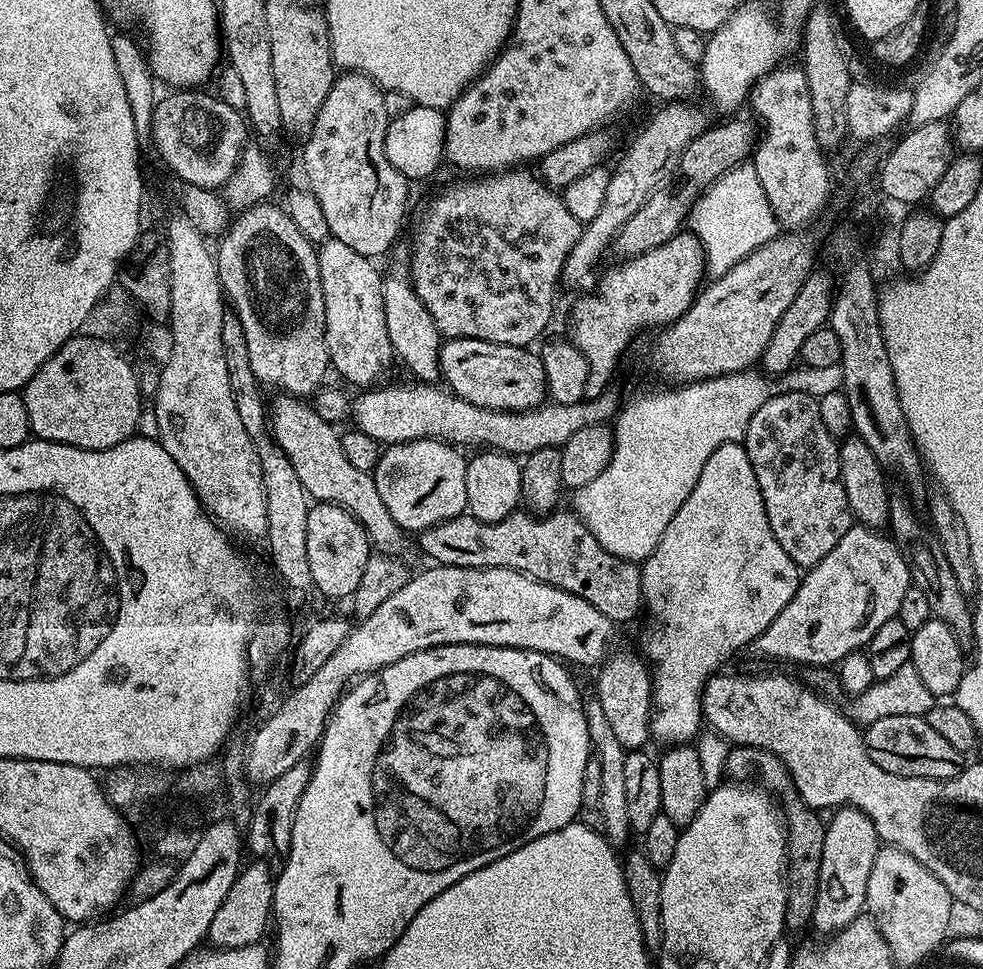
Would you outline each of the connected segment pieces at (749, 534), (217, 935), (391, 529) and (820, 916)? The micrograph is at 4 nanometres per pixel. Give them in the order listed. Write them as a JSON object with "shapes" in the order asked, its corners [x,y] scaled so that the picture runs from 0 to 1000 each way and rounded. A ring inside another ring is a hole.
{"shapes":[[[[756,457],[736,458],[718,473],[718,481],[714,481],[714,489],[702,506],[702,514],[694,518],[690,530],[682,535],[682,543],[678,543],[678,551],[665,563],[665,568],[650,583],[651,600],[653,601],[653,613],[655,614],[654,631],[659,632],[659,641],[655,644],[655,673],[663,680],[662,688],[665,690],[663,698],[663,737],[659,745],[659,753],[664,765],[668,764],[671,770],[687,770],[698,768],[709,763],[714,751],[714,723],[716,721],[716,710],[720,706],[723,698],[729,697],[733,692],[732,685],[737,685],[752,669],[760,670],[796,634],[796,625],[808,617],[816,598],[815,586],[806,579],[804,572],[791,563],[791,555],[787,555],[787,547],[783,547],[783,539],[779,535],[779,522],[775,518],[775,510],[771,506],[771,493],[767,493],[767,481],[763,481],[763,473],[759,469]]],[[[258,885],[245,897],[240,908],[235,912],[226,935],[214,954],[211,969],[219,979],[236,978],[261,974],[267,970],[271,956],[276,950],[278,918],[280,916],[280,903],[276,892],[271,888]]],[[[285,412],[289,413],[281,413],[278,417],[276,414],[275,417],[275,446],[291,473],[295,473],[295,481],[299,481],[299,489],[303,489],[303,497],[307,497],[314,513],[328,520],[343,520],[351,524],[372,547],[375,562],[384,571],[410,575],[416,554],[405,543],[405,539],[397,535],[397,526],[393,526],[385,510],[378,488],[360,485],[360,481],[356,481],[348,464],[347,447],[343,439],[329,433],[320,420],[310,412]]],[[[856,832],[845,839],[846,847],[841,847],[838,856],[838,868],[836,869],[836,890],[832,898],[832,927],[828,935],[825,957],[831,958],[838,964],[856,962],[869,947],[876,945],[878,931],[881,925],[881,910],[885,910],[885,897],[889,895],[889,885],[897,874],[897,868],[891,862],[889,848],[881,840],[877,840],[874,834]]]]}

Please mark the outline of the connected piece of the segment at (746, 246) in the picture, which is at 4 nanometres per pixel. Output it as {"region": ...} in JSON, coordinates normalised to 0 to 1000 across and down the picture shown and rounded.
{"region":[[[764,168],[745,173],[723,190],[705,212],[702,222],[703,243],[716,255],[716,271],[721,286],[729,287],[750,275],[764,260],[791,244],[791,232],[783,208],[779,208],[779,196],[771,188],[771,180]]]}

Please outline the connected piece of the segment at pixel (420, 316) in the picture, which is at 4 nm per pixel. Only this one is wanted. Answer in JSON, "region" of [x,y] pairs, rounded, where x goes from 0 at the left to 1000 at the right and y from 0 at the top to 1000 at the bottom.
{"region":[[[414,280],[399,281],[390,286],[391,319],[393,320],[393,345],[397,349],[397,357],[402,370],[407,372],[420,384],[427,394],[444,394],[448,387],[448,357],[450,348],[442,328],[437,328],[437,320],[429,316],[425,303],[419,298],[419,286]]]}

